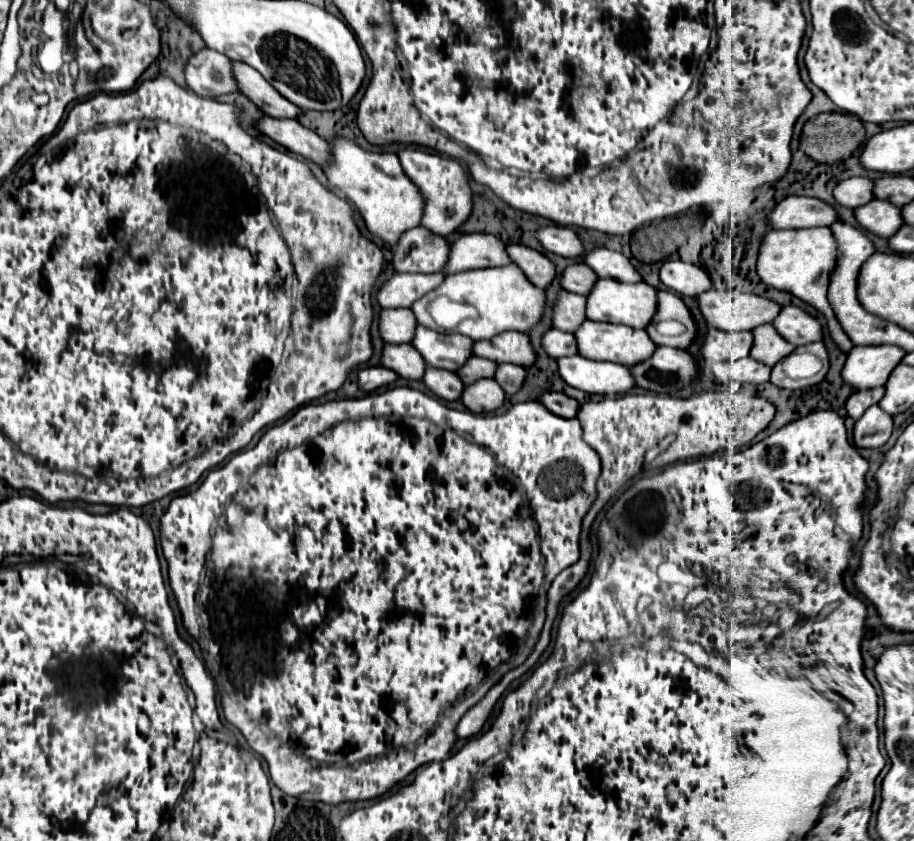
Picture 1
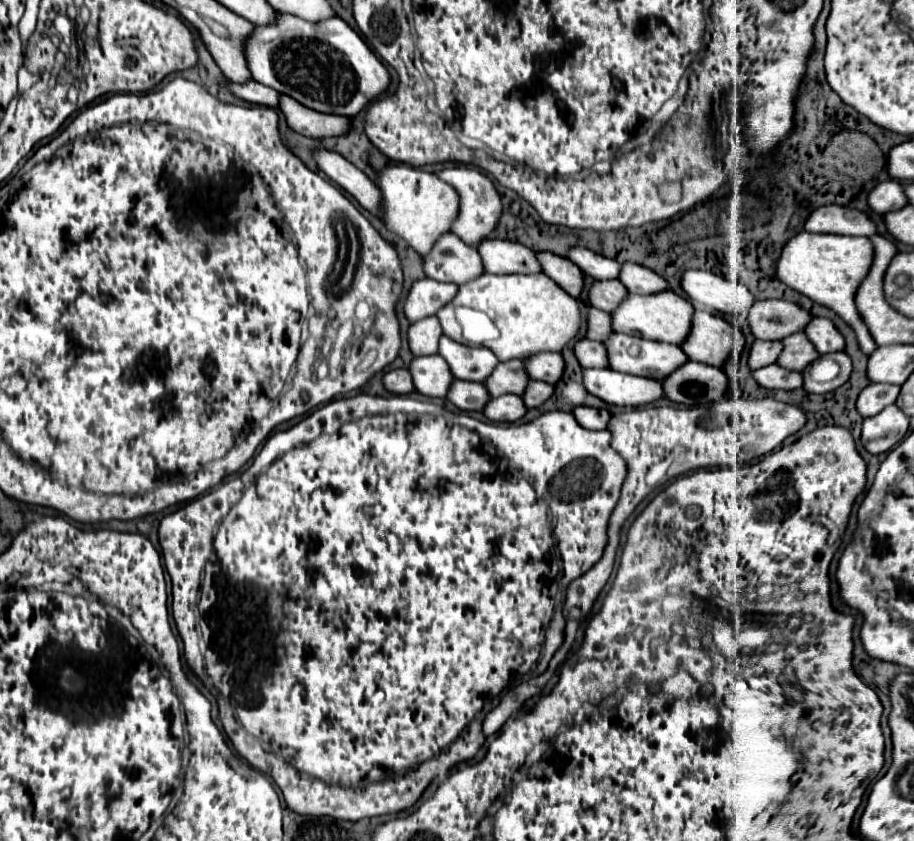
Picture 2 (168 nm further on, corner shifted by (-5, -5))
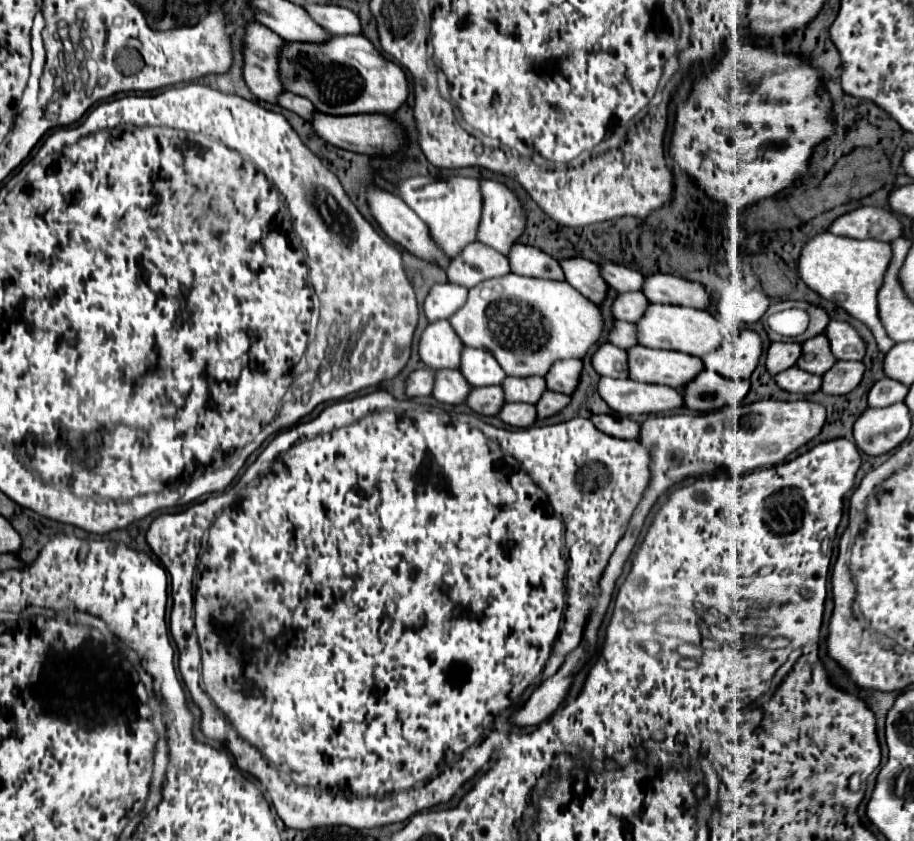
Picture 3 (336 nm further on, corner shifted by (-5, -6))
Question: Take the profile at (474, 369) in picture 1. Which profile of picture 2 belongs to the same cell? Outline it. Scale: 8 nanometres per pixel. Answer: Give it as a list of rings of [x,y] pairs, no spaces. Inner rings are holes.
[[[504,361],[494,367],[494,373],[484,381],[490,397],[498,397],[504,393],[520,395],[528,383],[528,375],[522,367],[522,361]]]

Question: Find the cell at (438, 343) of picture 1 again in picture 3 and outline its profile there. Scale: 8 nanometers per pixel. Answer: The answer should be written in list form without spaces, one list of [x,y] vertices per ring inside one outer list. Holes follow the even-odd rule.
[[[468,346],[462,352],[462,368],[460,368],[460,372],[464,374],[464,378],[474,388],[496,386],[496,384],[502,384],[504,378],[506,378],[506,374],[498,366],[498,362],[494,362],[490,352],[468,348]]]

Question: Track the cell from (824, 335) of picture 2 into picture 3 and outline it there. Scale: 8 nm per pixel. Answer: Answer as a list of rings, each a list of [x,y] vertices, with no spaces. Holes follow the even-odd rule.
[[[832,320],[824,332],[830,340],[832,354],[838,360],[862,360],[866,354],[866,342],[858,334],[856,328],[852,328],[848,322]]]

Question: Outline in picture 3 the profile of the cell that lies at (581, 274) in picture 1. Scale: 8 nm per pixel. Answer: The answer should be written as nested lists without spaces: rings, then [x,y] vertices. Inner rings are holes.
[[[626,292],[626,294],[618,294],[618,298],[614,300],[612,306],[612,314],[616,320],[626,320],[626,322],[638,322],[638,318],[642,318],[642,310],[648,306],[650,302],[646,300],[646,296],[642,292]]]

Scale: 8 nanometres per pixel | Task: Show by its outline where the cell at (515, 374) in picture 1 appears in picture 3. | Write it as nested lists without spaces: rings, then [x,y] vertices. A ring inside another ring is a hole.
[[[546,390],[544,396],[542,396],[542,400],[536,404],[538,418],[540,418],[540,420],[550,418],[550,416],[558,414],[560,410],[564,410],[568,404],[570,404],[570,396],[558,394],[558,392],[552,392],[552,390]]]

